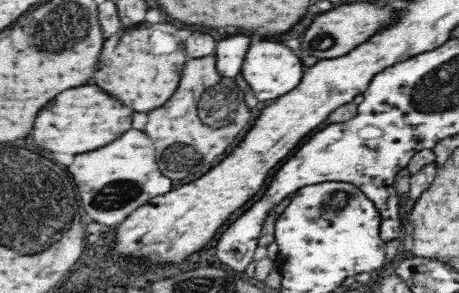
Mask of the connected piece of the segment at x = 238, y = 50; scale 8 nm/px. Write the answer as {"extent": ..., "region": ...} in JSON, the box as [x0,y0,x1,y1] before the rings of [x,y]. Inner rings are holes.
{"extent":[215,36,251,78],"region":[[[231,36],[231,38],[217,42],[215,56],[217,56],[217,70],[221,76],[234,78],[235,74],[241,70],[249,44],[251,42],[247,36]]]}

